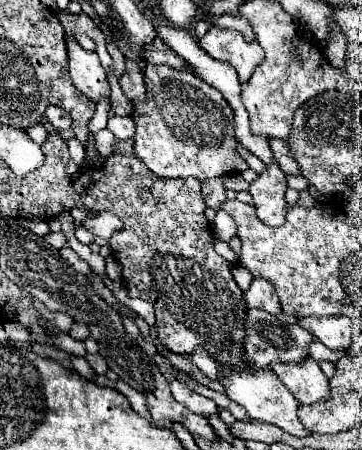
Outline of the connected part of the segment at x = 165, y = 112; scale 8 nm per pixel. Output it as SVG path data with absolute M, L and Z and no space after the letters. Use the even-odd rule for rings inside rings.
M168 64L146 66L146 98L134 102L132 118L136 124L134 152L140 162L160 178L196 176L204 182L208 178L220 178L224 174L234 174L248 168L246 160L236 150L234 116L228 102L218 90L204 84L188 70L176 70Z

